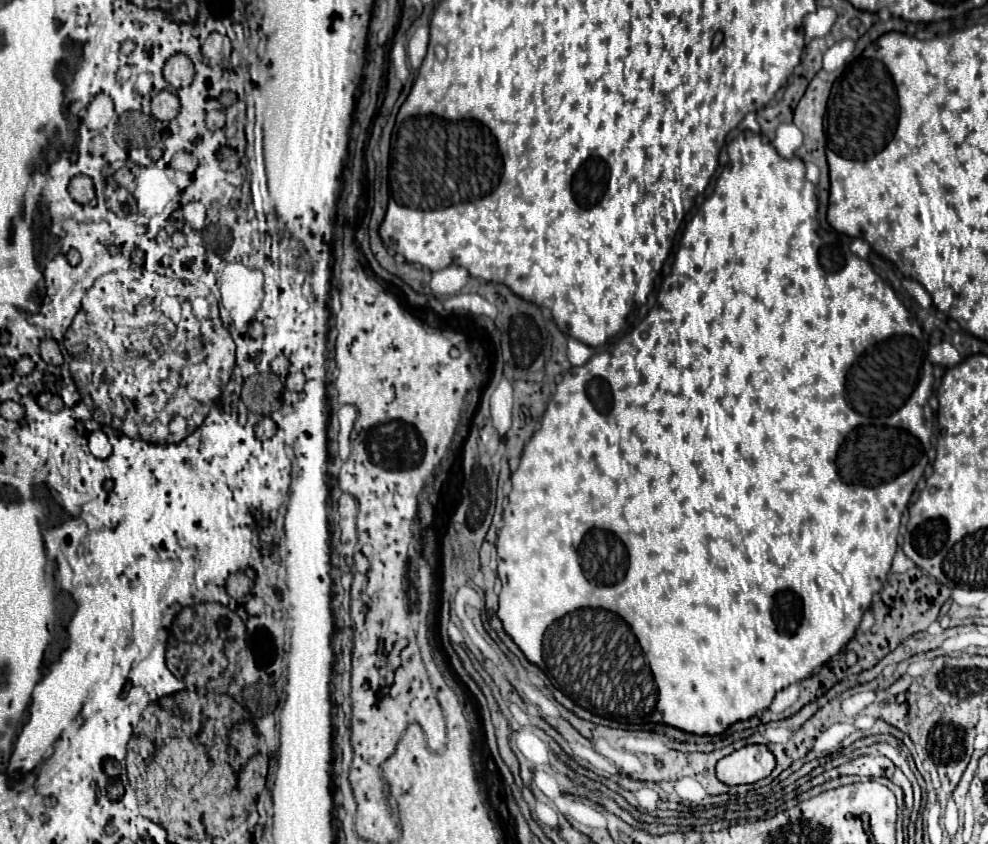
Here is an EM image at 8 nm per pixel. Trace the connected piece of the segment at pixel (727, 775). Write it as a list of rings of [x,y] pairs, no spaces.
[[[748,745],[720,759],[716,777],[726,785],[748,785],[768,777],[774,765],[774,755],[764,745]]]

